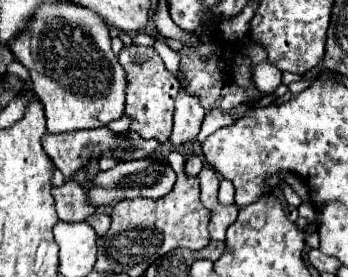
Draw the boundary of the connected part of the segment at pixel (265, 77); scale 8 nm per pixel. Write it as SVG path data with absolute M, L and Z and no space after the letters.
M268 61L252 67L252 81L262 93L272 93L282 83L282 71Z

